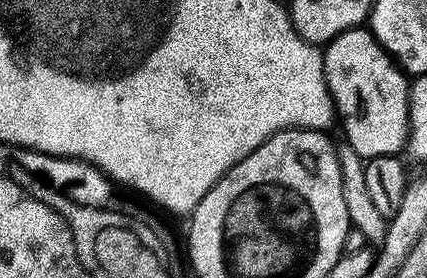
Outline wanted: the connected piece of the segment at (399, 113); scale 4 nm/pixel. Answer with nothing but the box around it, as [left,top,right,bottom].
[323,28,410,160]

